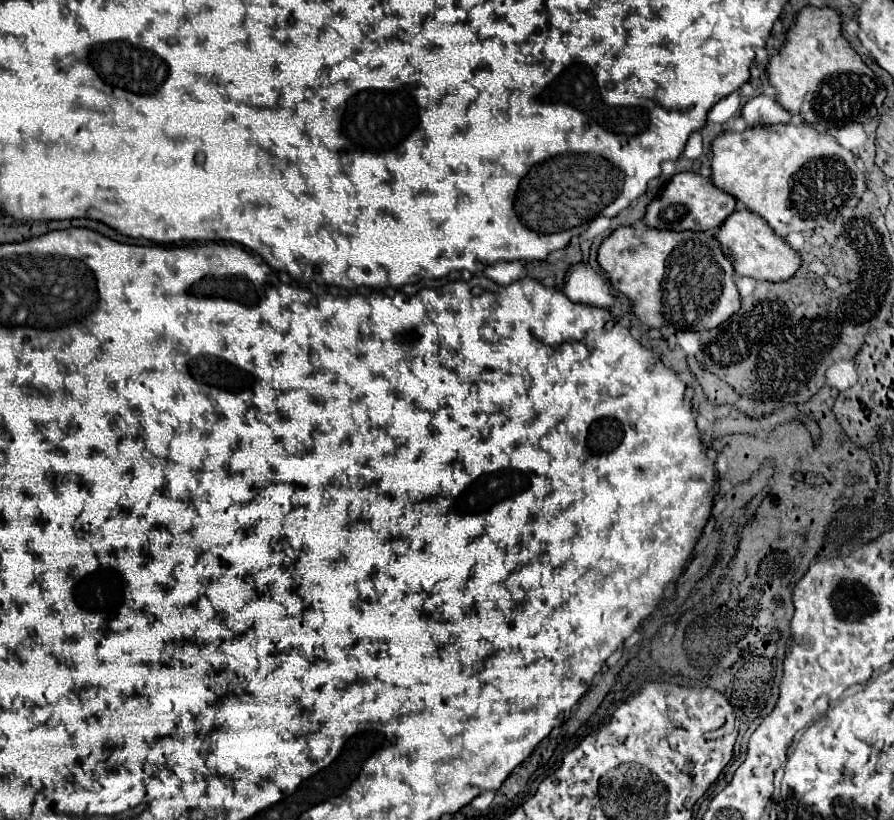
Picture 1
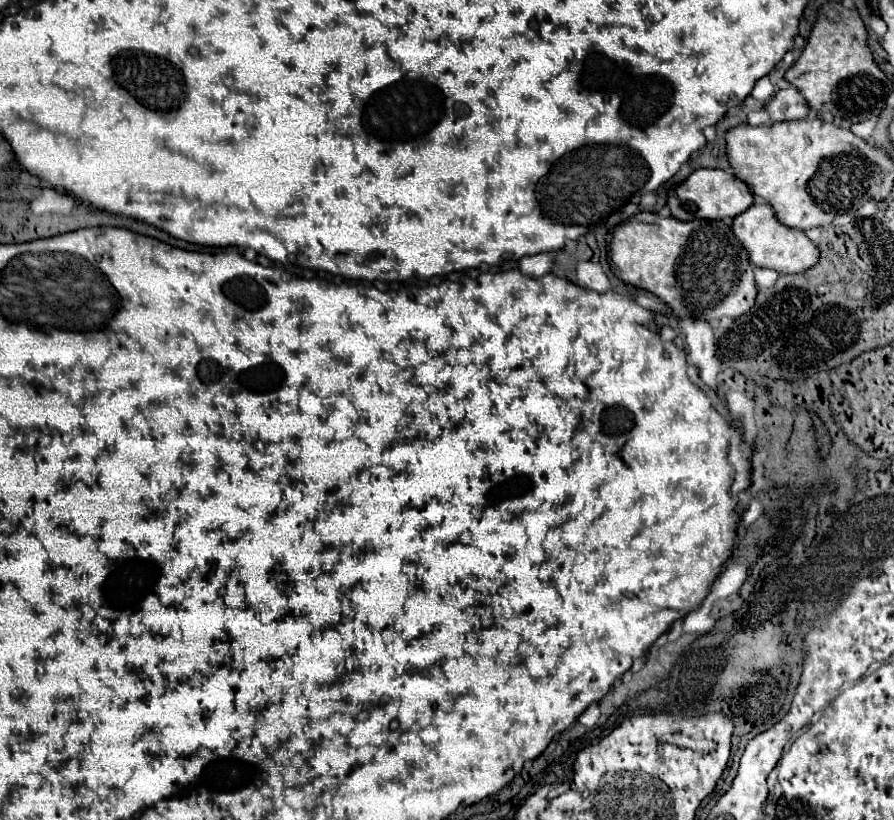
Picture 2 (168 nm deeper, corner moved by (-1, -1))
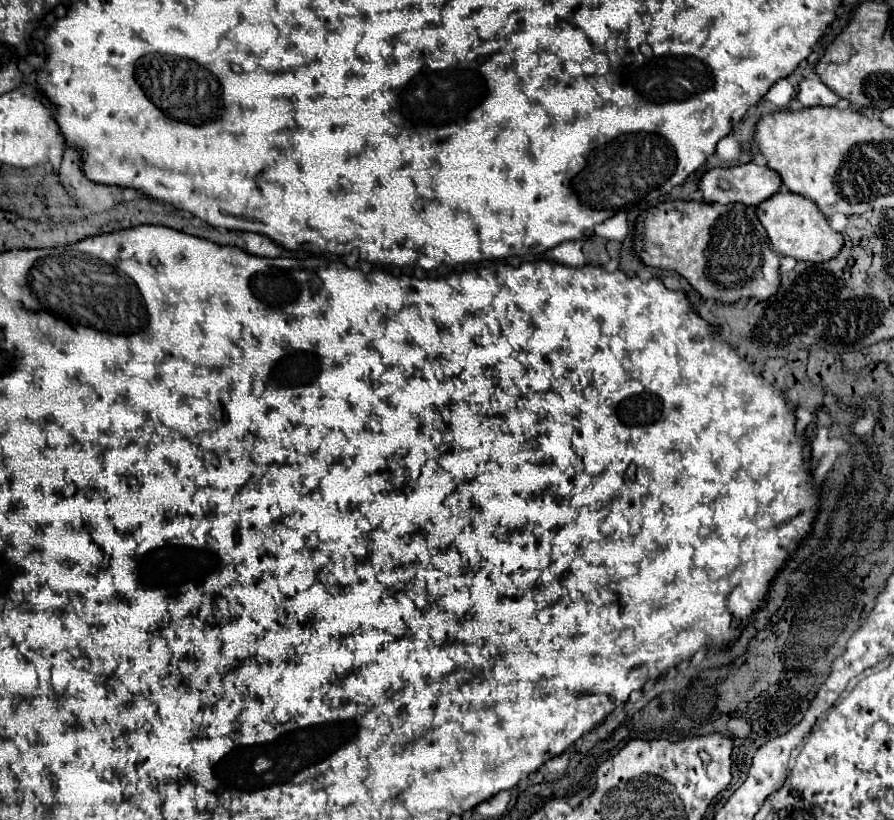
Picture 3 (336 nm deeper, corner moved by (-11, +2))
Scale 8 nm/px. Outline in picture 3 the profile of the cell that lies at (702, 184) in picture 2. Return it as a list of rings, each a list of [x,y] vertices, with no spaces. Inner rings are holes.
[[[742,164],[742,166],[730,166],[730,168],[712,168],[704,174],[700,180],[700,190],[704,192],[704,202],[720,202],[720,204],[730,204],[730,202],[742,202],[746,206],[758,206],[772,194],[776,194],[782,186],[782,178],[768,166],[760,164]]]

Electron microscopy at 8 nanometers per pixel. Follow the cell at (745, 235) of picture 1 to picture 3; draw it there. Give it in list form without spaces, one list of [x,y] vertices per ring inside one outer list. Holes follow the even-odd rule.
[[[780,190],[758,206],[758,218],[766,228],[774,252],[782,256],[794,256],[796,260],[824,262],[834,258],[844,246],[840,232],[832,230],[828,218],[818,210],[818,206],[804,196],[798,196],[790,190]]]

